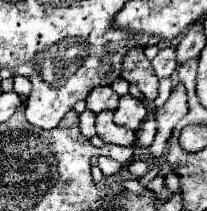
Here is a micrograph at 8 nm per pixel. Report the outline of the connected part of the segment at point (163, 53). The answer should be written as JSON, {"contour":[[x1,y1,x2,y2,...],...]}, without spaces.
{"contour":[[162,47,160,53,152,59,152,67,154,67,158,79,168,79,174,73,174,69,178,67,174,61,174,47]]}

